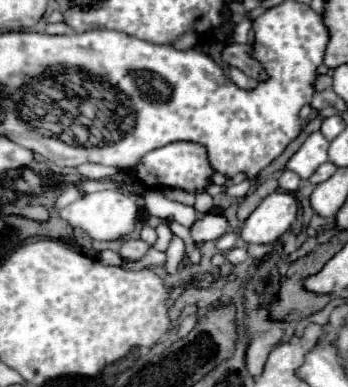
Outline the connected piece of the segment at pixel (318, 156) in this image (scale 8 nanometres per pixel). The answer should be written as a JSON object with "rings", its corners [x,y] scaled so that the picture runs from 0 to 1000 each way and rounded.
{"rings":[[[899,341],[882,351],[865,382],[836,403],[825,434],[836,444],[853,444],[859,460],[888,460],[928,419],[940,419],[940,388],[945,367],[934,362],[934,351],[922,341]]]}

